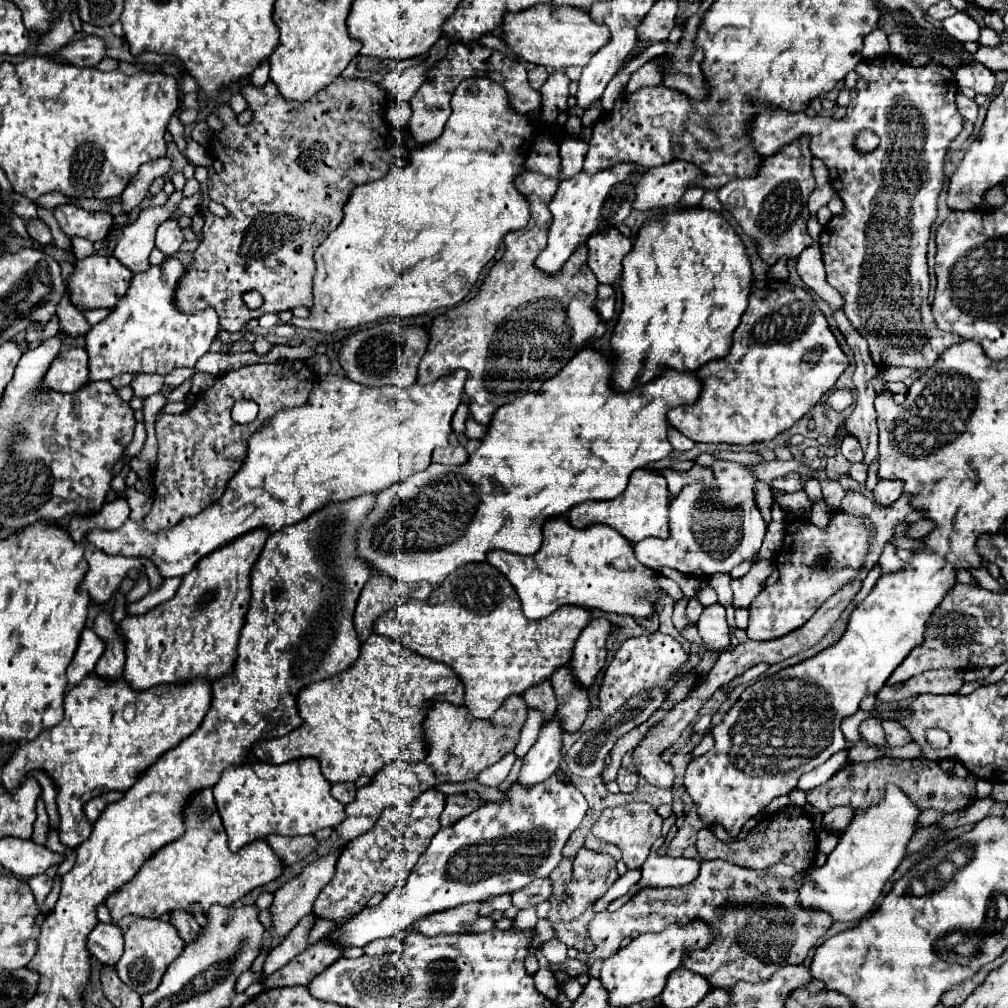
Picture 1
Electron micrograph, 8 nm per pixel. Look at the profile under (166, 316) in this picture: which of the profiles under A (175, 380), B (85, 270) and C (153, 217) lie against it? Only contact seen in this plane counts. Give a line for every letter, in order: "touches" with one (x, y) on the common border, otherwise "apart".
A: touches (177, 368)
B: touches (124, 295)
C: touches (143, 272)

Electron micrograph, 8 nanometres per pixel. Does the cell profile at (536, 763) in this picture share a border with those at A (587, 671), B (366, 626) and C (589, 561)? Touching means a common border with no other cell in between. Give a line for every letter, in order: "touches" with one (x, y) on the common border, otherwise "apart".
A: apart
B: apart
C: apart

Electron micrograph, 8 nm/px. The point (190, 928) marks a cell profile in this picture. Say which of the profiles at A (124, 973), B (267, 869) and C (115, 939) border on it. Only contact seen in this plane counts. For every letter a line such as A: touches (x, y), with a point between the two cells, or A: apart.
A: touches (177, 932)
B: touches (180, 910)
C: apart

